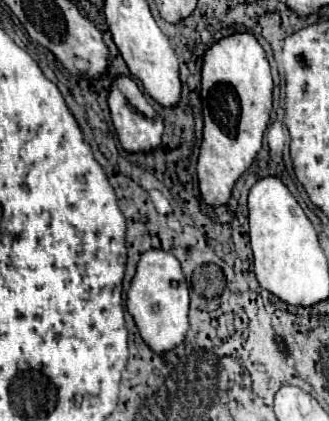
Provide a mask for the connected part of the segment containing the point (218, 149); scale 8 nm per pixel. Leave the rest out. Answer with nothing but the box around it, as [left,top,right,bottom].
[197,33,273,205]

